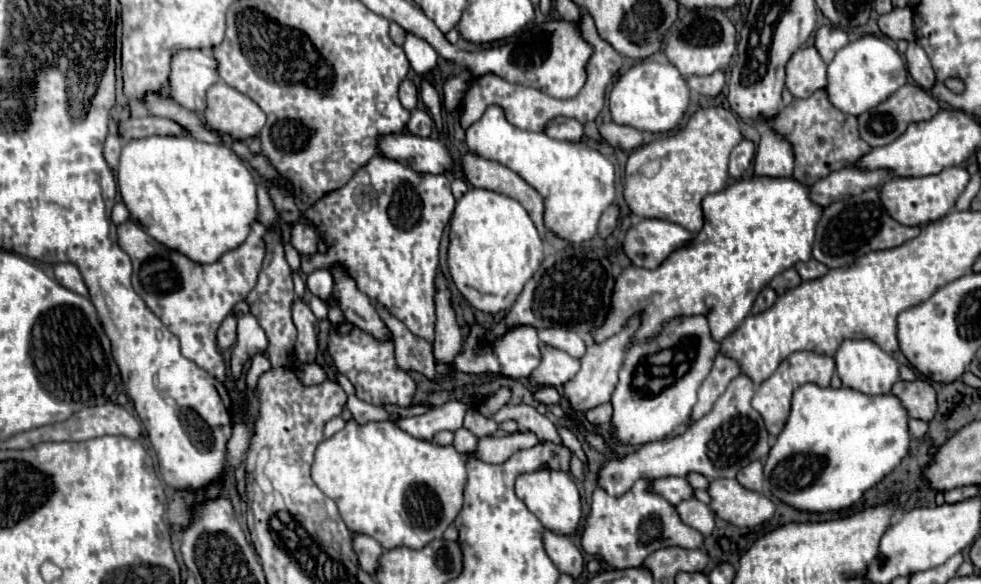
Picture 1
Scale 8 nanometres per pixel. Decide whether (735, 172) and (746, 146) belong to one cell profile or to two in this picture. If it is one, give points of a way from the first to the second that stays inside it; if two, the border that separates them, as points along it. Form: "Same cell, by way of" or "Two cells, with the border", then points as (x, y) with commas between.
Same cell, by way of (733, 154)

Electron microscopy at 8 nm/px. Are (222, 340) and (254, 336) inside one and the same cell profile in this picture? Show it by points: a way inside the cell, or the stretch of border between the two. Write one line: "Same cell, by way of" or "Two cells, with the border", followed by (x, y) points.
Two cells, with the border (230, 350), (236, 344), (238, 316)

